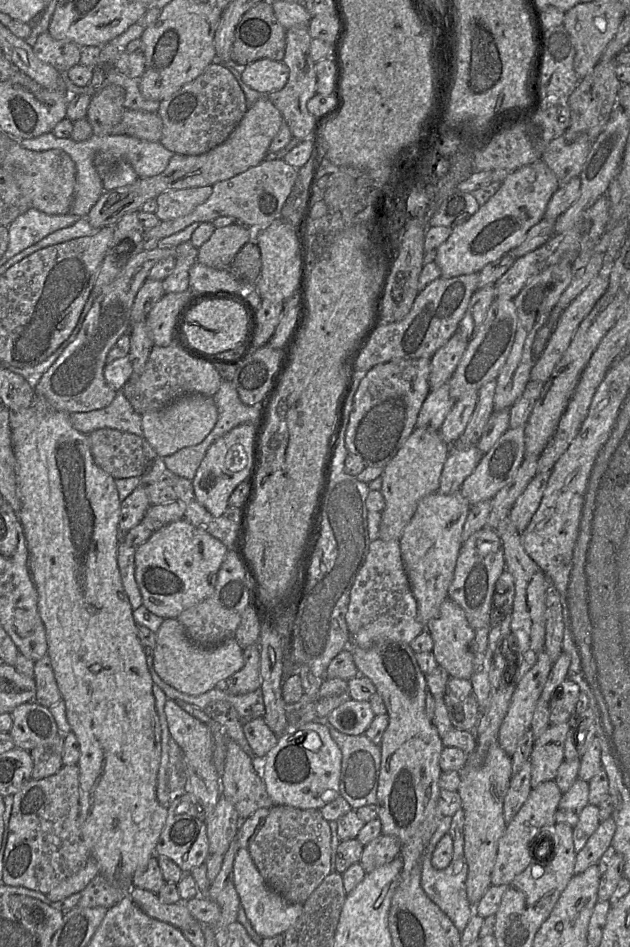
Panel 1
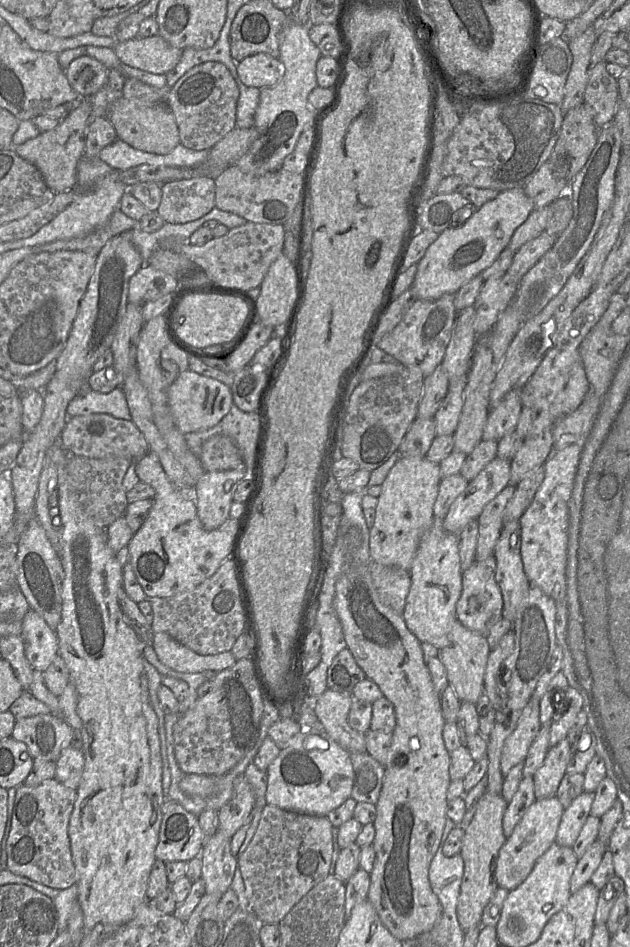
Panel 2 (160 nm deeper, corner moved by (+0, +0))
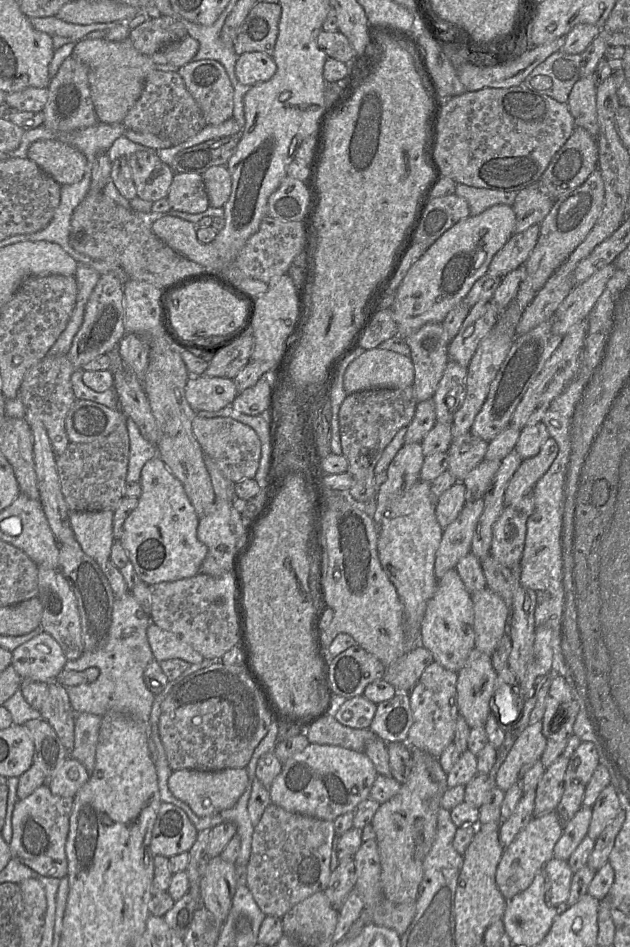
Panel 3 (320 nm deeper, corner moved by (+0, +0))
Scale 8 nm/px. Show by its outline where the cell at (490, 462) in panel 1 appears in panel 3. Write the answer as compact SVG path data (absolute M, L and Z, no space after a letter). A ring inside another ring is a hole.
M484 498L466 502L458 517L443 530L435 558L434 573L437 580L448 570L456 568L459 560L471 552L474 533L484 507Z

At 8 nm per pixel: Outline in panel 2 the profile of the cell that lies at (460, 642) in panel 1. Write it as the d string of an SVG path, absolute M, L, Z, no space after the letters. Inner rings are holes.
M456 622L450 632L450 645L439 650L437 657L445 666L449 685L461 702L476 704L484 693L484 675L491 648L484 634Z

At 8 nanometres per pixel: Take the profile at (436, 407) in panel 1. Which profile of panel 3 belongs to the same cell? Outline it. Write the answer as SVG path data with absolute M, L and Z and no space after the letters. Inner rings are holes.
M421 443L404 444L397 452L387 469L386 481L377 491L377 506L372 517L377 525L381 523L390 502L420 480L424 458Z

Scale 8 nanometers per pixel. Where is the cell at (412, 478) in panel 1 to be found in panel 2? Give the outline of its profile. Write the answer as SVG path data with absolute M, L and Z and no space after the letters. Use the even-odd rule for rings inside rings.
M426 456L398 459L381 485L376 517L370 530L372 561L409 571L422 537L435 523L433 507L440 481L440 465Z

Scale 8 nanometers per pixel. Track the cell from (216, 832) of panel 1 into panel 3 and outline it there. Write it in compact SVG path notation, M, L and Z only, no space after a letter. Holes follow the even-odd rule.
M220 856L208 858L200 880L201 903L222 923L229 914L235 891L235 863L226 862Z

